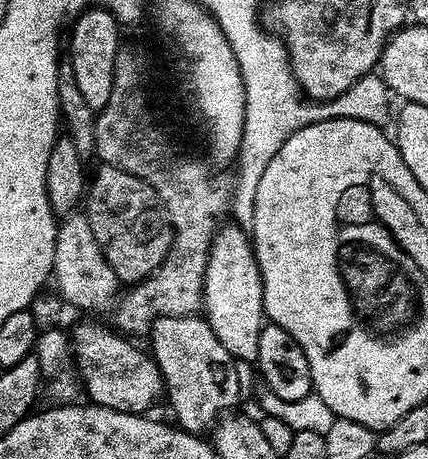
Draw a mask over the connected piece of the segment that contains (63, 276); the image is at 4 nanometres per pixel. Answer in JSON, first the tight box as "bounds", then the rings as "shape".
{"bounds":[51,213,119,311],"shape":[[[74,213],[58,222],[51,279],[54,284],[57,282],[55,290],[66,304],[74,303],[85,311],[101,311],[104,307],[114,306],[119,295],[119,280],[115,269],[107,265],[107,257],[103,257],[103,249],[99,249],[95,233],[91,233],[88,215]]]}

